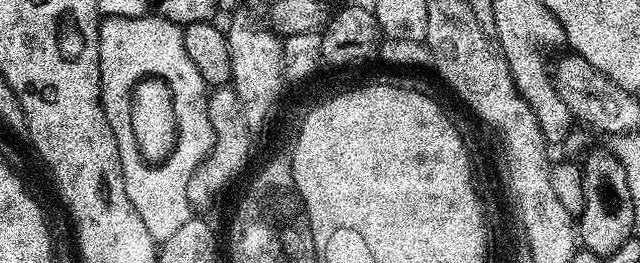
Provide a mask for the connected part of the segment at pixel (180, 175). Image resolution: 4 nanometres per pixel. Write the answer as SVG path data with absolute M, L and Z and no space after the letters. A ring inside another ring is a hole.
M161 16L150 17L103 17L98 24L98 47L102 107L116 136L124 188L128 192L128 200L132 200L132 208L140 212L140 220L144 220L155 242L161 244L192 216L189 180L198 165L209 158L214 148L214 133L212 120L208 120L208 87L204 76L200 76L200 71L196 69L196 64L192 64L189 59L188 52L184 52L182 27ZM153 74L162 75L173 89L181 129L173 155L158 166L152 166L141 158L136 136L131 131L131 107L136 79Z

